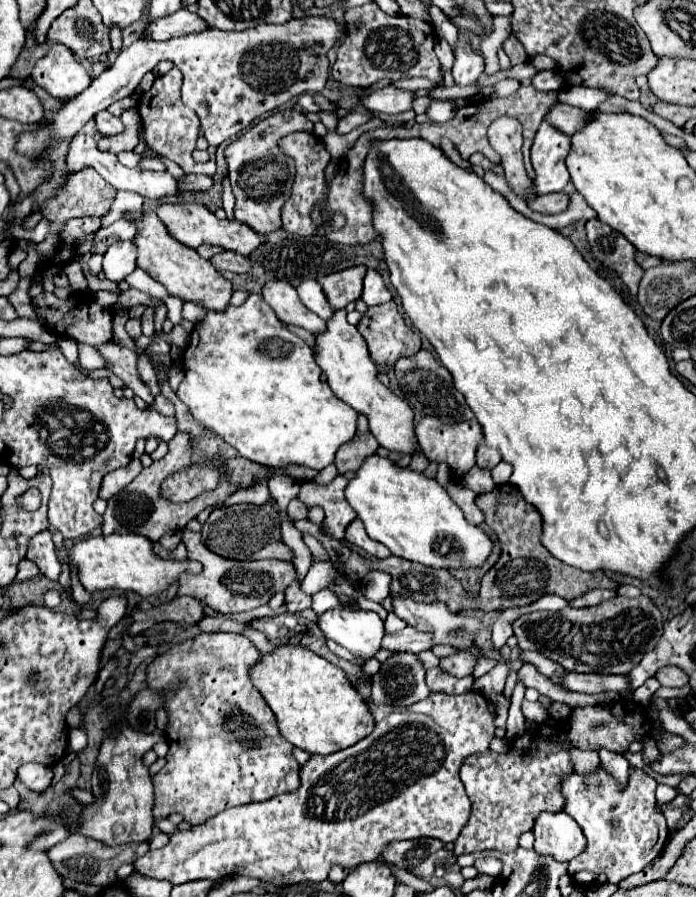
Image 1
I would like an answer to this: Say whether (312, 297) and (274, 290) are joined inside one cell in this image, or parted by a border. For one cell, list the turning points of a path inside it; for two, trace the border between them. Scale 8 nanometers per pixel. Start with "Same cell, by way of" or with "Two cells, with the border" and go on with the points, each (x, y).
Two cells, with the border (296, 288), (303, 305), (326, 322)

